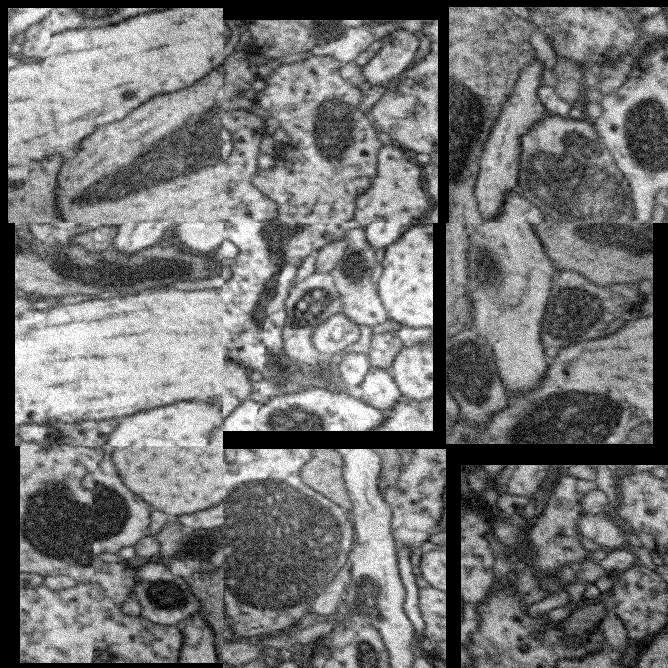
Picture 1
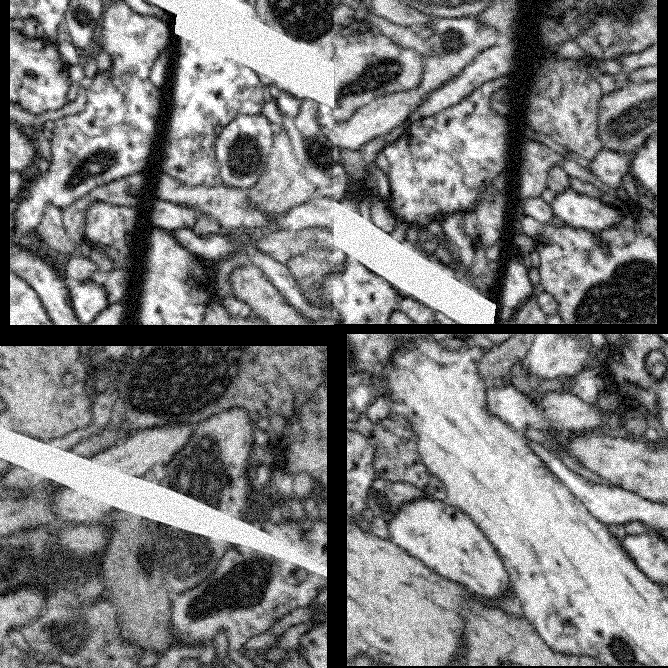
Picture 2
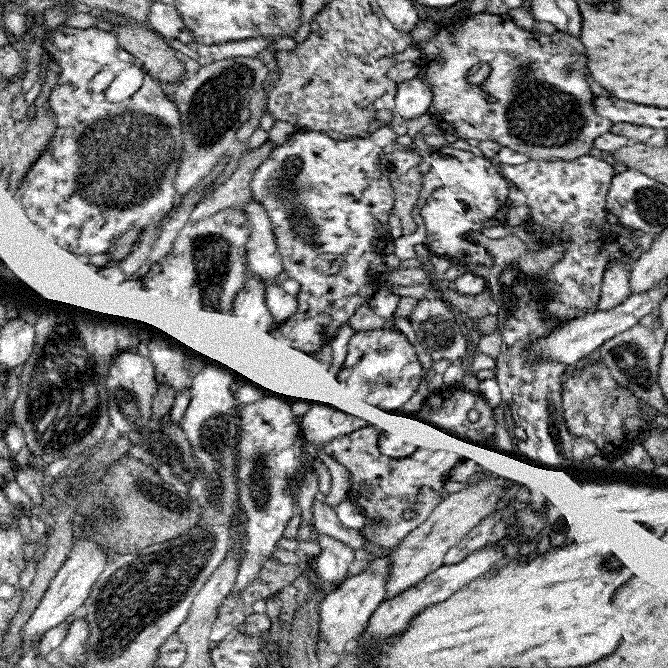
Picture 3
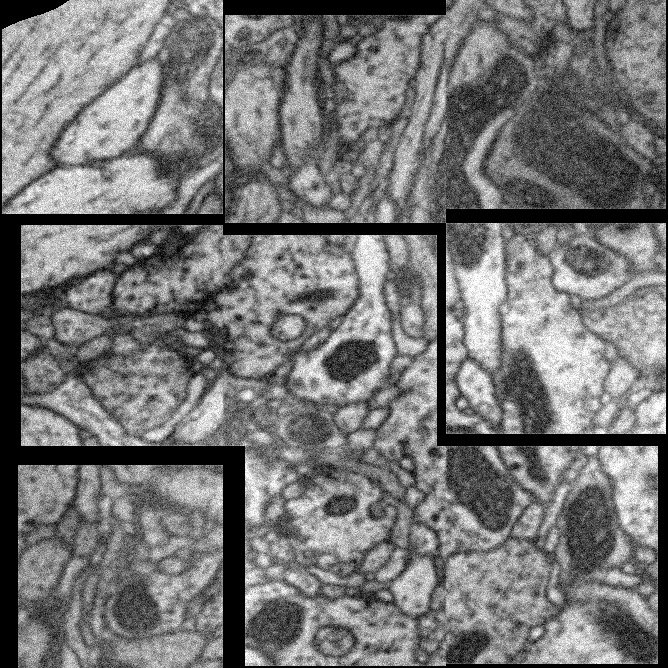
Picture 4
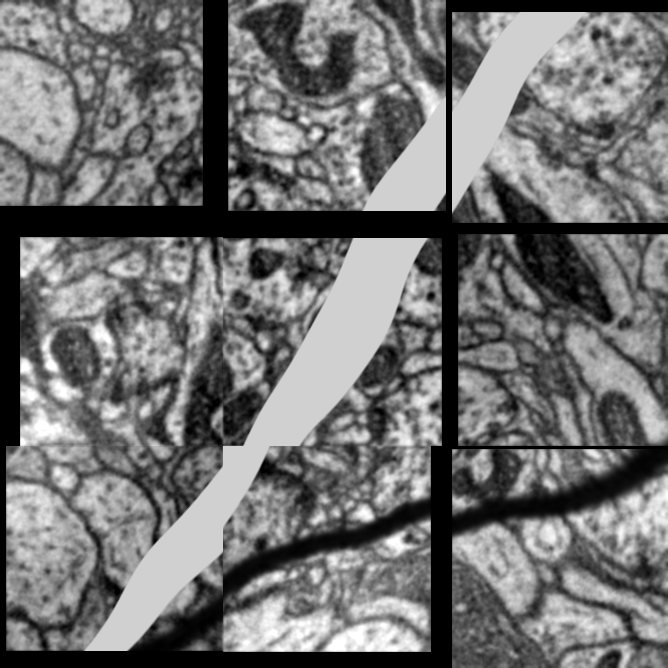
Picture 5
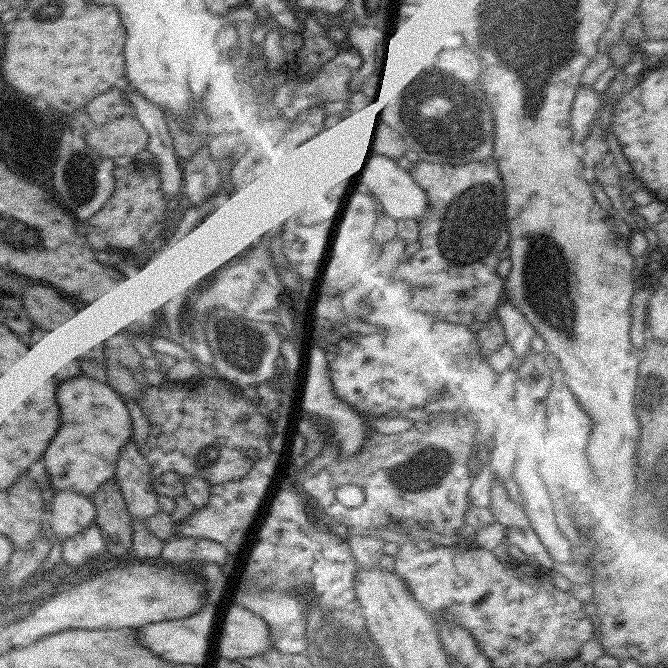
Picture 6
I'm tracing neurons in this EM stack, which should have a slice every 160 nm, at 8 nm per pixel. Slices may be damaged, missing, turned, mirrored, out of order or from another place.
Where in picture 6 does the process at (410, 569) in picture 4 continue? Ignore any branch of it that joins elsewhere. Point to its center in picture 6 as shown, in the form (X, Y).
(400, 196)

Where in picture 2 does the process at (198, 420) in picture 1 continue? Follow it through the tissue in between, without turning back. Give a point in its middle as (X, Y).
(440, 535)

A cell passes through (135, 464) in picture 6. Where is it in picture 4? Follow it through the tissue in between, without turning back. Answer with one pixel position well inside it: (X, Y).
(88, 486)

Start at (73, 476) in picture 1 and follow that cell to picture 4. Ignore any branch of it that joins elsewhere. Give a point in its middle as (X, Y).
(274, 616)

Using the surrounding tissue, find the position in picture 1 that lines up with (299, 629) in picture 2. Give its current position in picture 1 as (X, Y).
(502, 599)

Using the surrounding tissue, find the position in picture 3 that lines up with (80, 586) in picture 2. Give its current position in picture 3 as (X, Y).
(175, 573)

